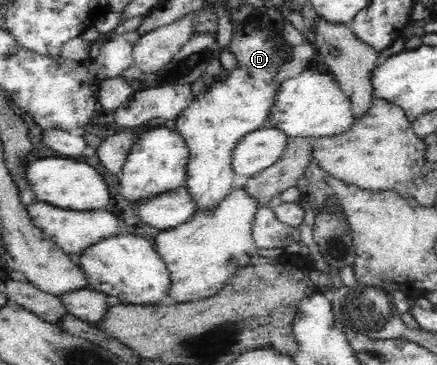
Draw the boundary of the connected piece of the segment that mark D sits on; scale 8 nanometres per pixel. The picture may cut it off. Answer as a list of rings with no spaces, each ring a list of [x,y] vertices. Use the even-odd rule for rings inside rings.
[[[244,26],[232,28],[232,37],[227,46],[227,52],[231,52],[235,56],[234,60],[237,60],[237,66],[228,71],[227,75],[220,80],[206,81],[206,78],[202,77],[205,80],[204,89],[195,93],[189,106],[183,108],[183,112],[179,113],[177,118],[174,118],[170,123],[170,126],[180,134],[189,149],[185,185],[189,187],[189,191],[193,193],[193,197],[197,201],[197,210],[212,207],[231,190],[236,173],[233,169],[233,150],[243,136],[264,126],[269,112],[276,104],[281,82],[285,80],[285,78],[279,78],[281,68],[289,63],[287,52],[293,50],[294,46],[287,43],[282,35],[265,31],[259,30],[259,36],[257,36],[257,30],[245,32]]]

